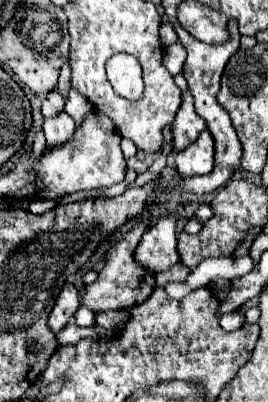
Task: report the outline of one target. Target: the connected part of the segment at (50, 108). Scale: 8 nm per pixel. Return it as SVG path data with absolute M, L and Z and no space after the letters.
M53 90L53 92L49 92L49 94L45 96L41 112L43 112L45 118L53 118L53 114L61 114L63 106L65 106L65 100L61 98L61 94L59 94L57 90Z

